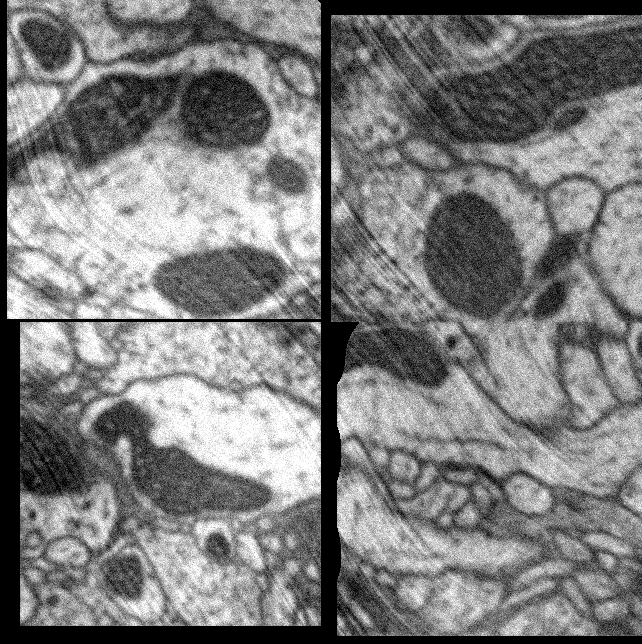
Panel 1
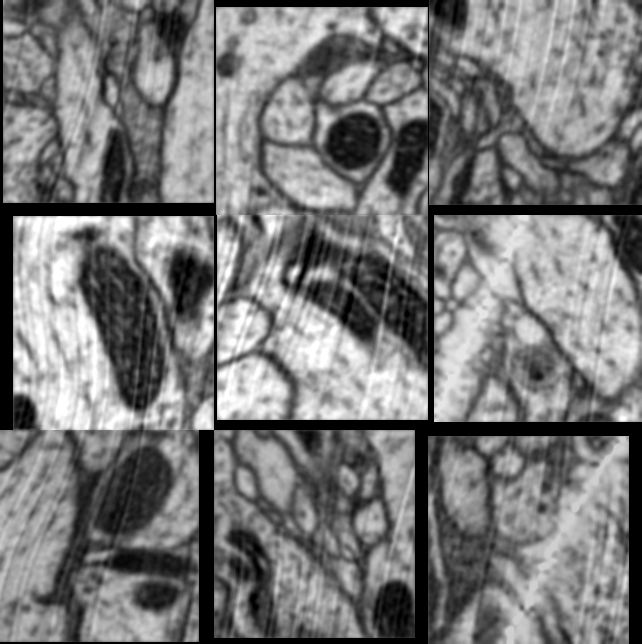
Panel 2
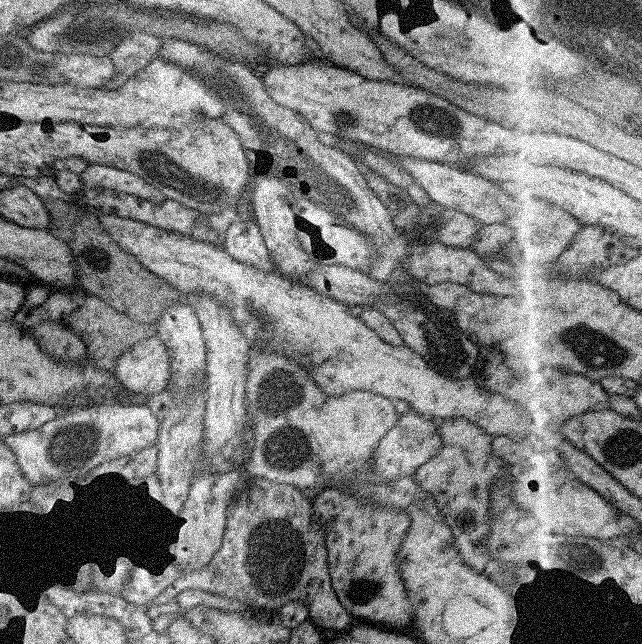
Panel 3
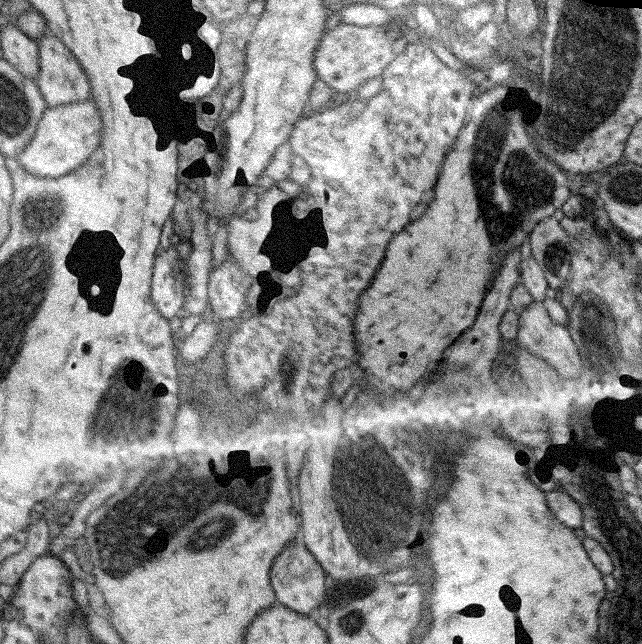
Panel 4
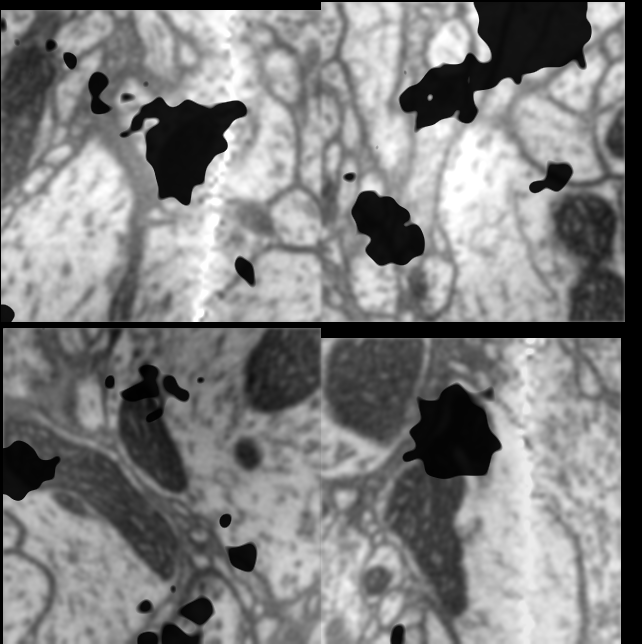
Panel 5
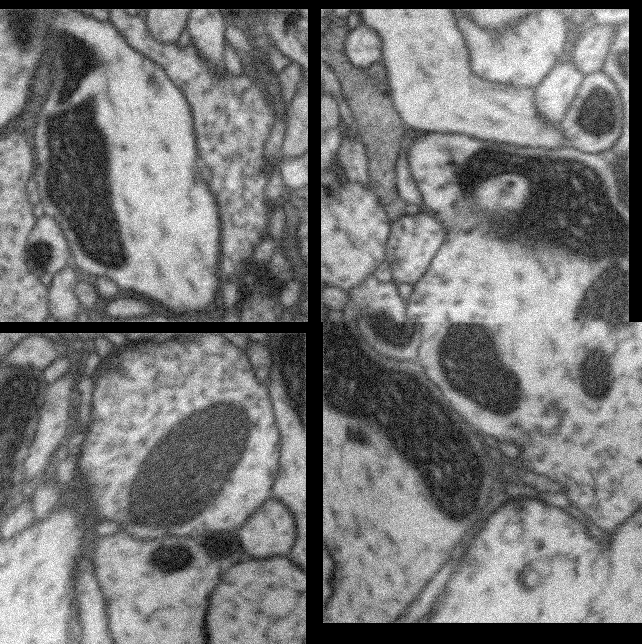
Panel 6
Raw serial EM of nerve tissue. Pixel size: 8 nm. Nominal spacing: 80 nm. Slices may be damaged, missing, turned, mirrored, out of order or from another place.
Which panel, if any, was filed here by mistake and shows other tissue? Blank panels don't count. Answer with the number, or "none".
3

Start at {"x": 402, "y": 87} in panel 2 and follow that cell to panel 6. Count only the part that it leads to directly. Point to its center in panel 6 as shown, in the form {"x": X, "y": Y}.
{"x": 591, "y": 53}

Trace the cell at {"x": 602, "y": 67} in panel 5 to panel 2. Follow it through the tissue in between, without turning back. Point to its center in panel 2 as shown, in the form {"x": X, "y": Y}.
{"x": 286, "y": 120}

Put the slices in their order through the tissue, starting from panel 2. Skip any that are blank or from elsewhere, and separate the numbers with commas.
2, 4, 5, 1, 6

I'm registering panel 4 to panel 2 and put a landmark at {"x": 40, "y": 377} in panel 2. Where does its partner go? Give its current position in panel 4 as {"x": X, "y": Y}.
{"x": 106, "y": 340}

